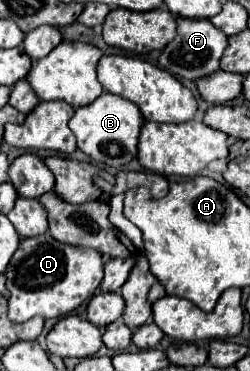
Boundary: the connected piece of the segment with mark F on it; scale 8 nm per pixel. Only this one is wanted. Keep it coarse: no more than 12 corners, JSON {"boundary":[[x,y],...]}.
{"boundary":[[183,18],[159,66],[199,80],[219,70],[227,36]]}

